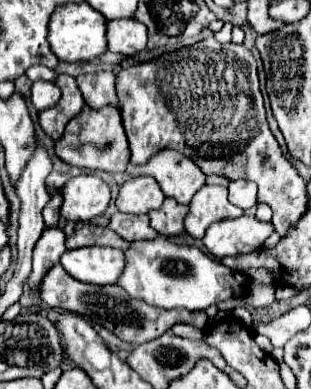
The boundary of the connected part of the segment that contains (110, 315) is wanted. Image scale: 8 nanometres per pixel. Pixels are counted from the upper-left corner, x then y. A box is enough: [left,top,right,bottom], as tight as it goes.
[41,266,207,346]

